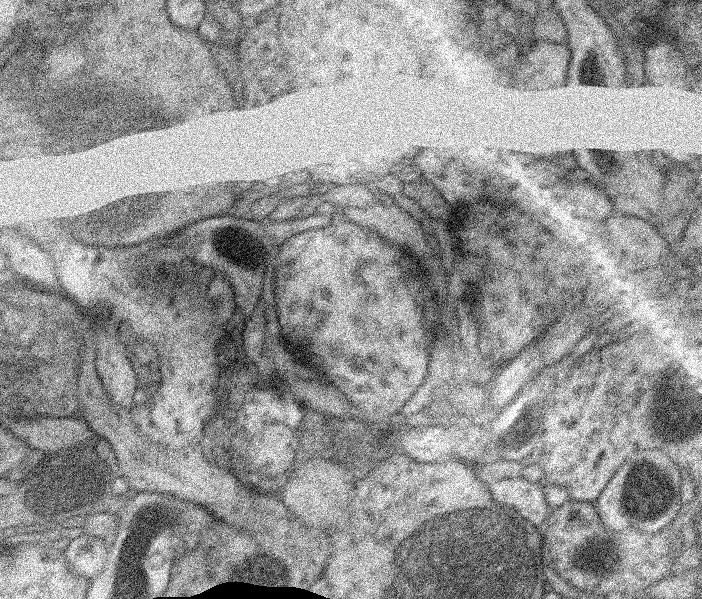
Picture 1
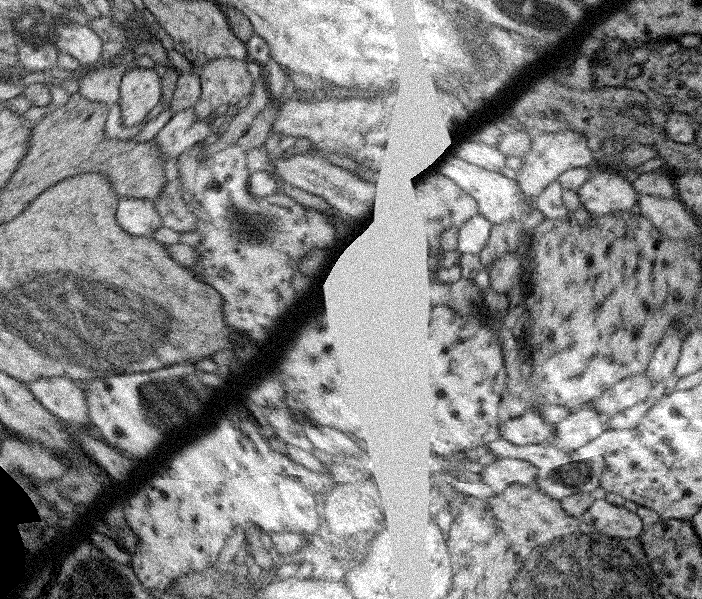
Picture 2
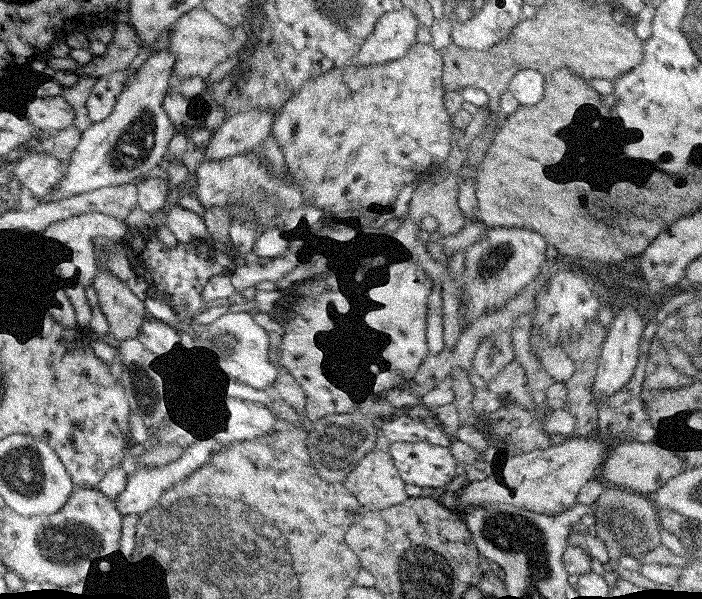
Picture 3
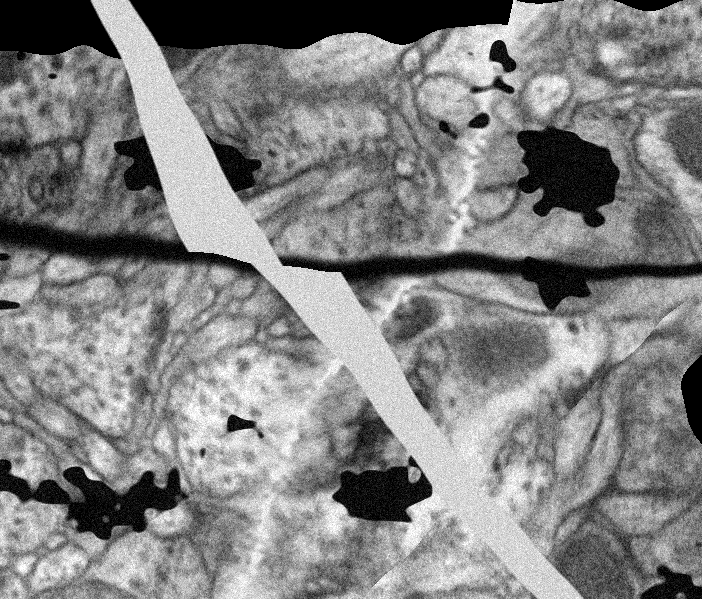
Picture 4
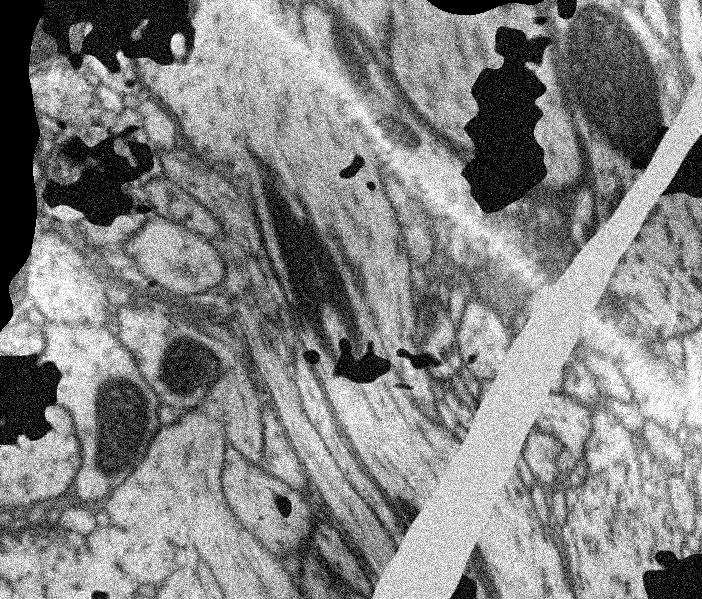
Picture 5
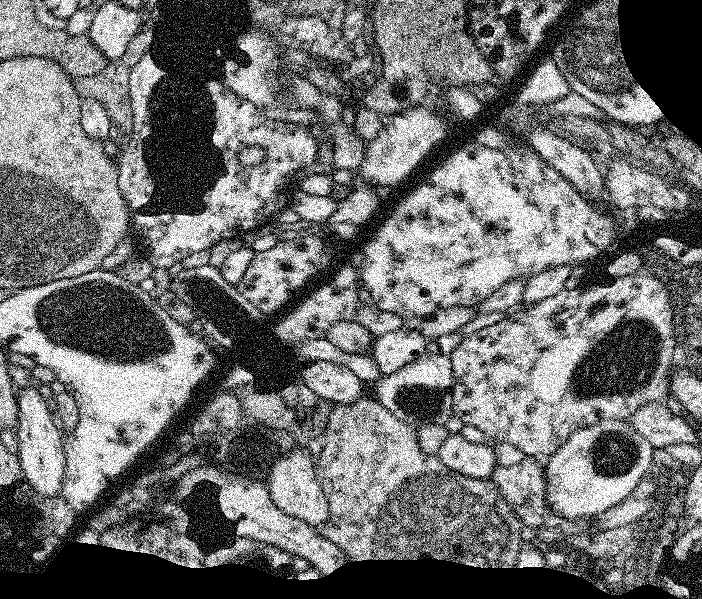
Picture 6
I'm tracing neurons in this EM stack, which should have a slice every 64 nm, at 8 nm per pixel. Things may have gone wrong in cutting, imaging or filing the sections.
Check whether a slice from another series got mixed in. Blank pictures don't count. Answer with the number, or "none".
5

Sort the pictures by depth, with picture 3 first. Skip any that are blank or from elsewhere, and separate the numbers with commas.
3, 1, 4, 2, 6

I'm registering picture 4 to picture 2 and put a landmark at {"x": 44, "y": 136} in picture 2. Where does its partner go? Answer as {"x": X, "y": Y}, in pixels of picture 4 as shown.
{"x": 626, "y": 128}

